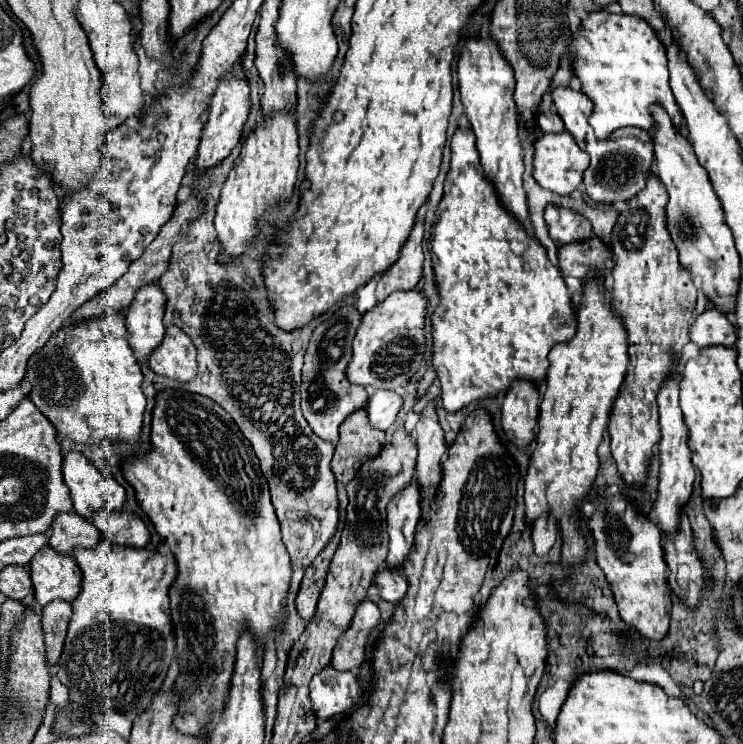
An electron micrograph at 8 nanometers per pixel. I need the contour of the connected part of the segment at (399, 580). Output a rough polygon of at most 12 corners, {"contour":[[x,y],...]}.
{"contour":[[398,568],[376,572],[372,584],[380,598],[400,602],[408,584]]}

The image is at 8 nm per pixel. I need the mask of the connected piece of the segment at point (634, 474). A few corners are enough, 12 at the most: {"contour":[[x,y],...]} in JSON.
{"contour":[[654,174],[618,216],[612,304],[630,364],[610,410],[618,472],[646,480],[656,394],[696,286]]}

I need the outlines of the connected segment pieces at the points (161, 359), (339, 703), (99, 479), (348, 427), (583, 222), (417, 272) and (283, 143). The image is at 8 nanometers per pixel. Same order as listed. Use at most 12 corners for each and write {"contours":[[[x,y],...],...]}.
{"contours":[[[178,326],[148,356],[160,376],[196,376],[196,348]],[[326,668],[310,680],[316,720],[362,698],[354,672]],[[80,452],[64,456],[62,474],[74,510],[92,520],[120,510],[124,488]],[[354,412],[340,426],[332,458],[340,514],[346,484],[364,460],[378,456],[384,432]],[[548,204],[544,218],[556,246],[590,238],[590,222]],[[418,220],[392,268],[378,278],[382,302],[396,290],[412,290],[422,278]],[[272,112],[246,136],[216,204],[228,264],[290,198],[298,134]]]}

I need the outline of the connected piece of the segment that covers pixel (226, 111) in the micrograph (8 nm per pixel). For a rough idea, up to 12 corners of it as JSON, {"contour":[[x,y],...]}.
{"contour":[[242,66],[220,82],[198,146],[198,170],[240,142],[250,110]]}

